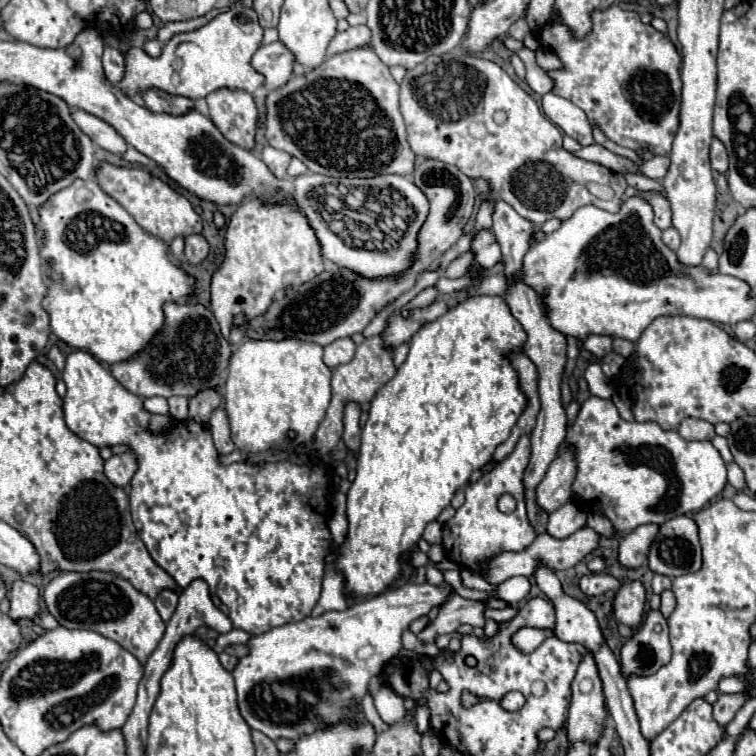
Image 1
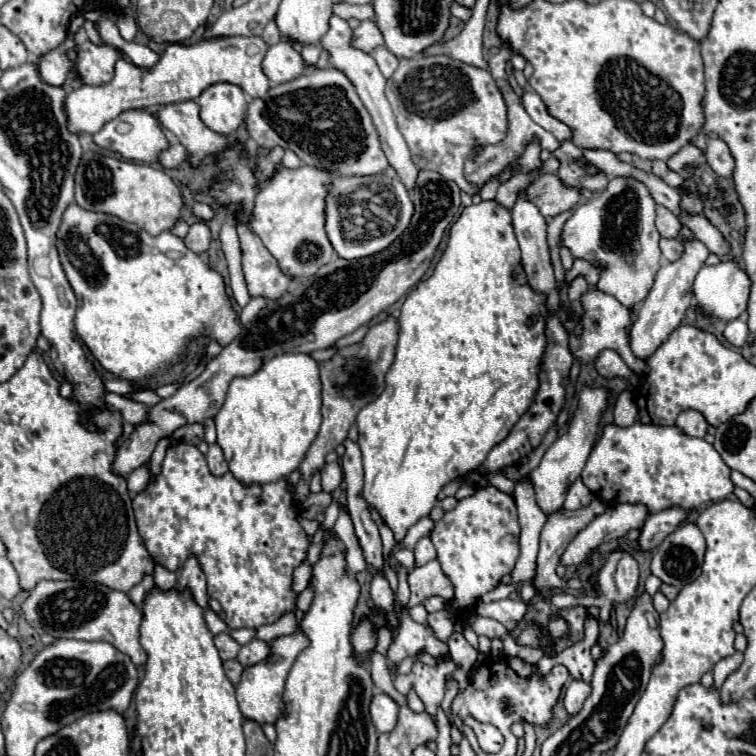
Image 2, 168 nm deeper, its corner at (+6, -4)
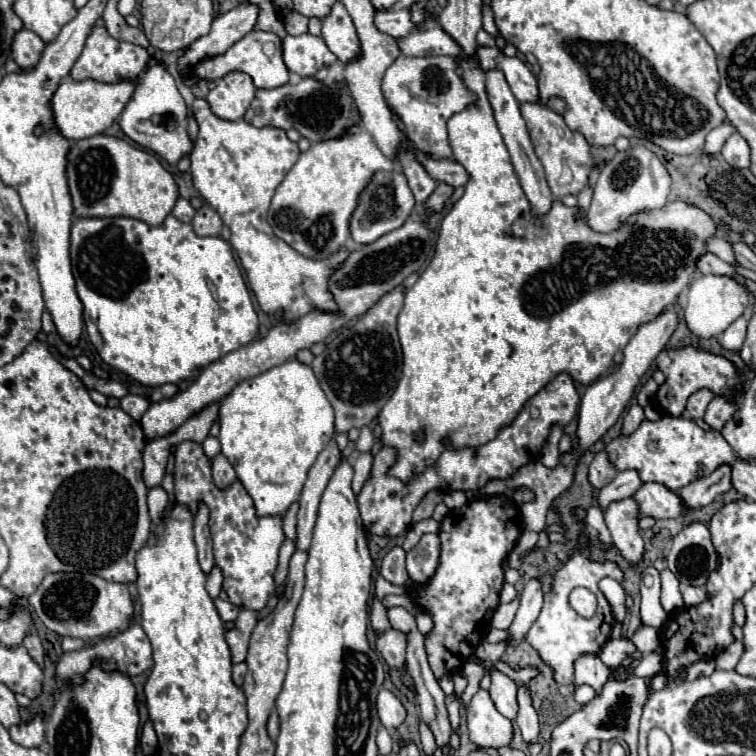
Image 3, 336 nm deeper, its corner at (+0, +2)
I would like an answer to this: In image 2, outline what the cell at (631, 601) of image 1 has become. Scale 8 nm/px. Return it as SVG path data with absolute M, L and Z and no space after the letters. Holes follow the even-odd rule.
M615 550L607 556L601 572L599 572L599 588L601 594L611 602L625 602L635 596L639 582L639 564L629 552Z

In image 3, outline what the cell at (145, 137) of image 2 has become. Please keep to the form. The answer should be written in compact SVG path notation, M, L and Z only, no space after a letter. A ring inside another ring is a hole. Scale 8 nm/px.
M149 58L145 74L139 78L139 86L119 118L119 126L125 136L165 158L169 164L179 162L181 156L191 152L193 142L187 136L187 104L177 90L175 78L167 72L167 66L161 60Z

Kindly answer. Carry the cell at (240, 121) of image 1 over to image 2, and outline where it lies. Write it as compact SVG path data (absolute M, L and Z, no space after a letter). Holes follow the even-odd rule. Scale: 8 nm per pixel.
M229 82L209 86L195 102L201 106L201 120L205 126L219 134L237 130L247 112L245 92Z

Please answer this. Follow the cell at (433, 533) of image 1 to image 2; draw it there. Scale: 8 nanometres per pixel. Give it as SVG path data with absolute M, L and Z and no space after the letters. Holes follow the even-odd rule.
M421 538L413 550L415 554L415 566L425 566L429 560L435 558L435 546L431 544L431 538Z

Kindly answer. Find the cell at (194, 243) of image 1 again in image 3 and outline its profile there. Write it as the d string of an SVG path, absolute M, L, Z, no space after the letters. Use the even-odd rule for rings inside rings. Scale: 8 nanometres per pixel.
M203 206L203 208L197 210L191 226L193 226L197 236L219 236L223 222L221 222L219 214L213 208Z

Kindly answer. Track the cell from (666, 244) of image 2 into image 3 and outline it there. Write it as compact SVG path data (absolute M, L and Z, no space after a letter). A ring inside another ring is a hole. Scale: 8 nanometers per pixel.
M705 252L705 254L697 260L697 272L699 272L699 274L727 274L727 276L737 278L741 284L745 282L745 278L737 276L727 262L723 262L721 258L717 258L717 256L711 254L711 252Z

